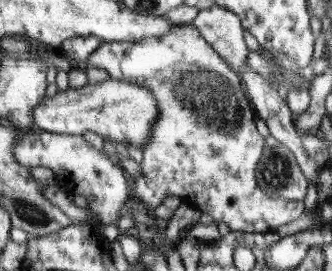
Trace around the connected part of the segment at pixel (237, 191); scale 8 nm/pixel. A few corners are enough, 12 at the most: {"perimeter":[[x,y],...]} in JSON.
{"perimeter":[[192,23],[86,65],[148,88],[138,206],[173,195],[231,231],[297,220],[261,191],[270,142]]}

